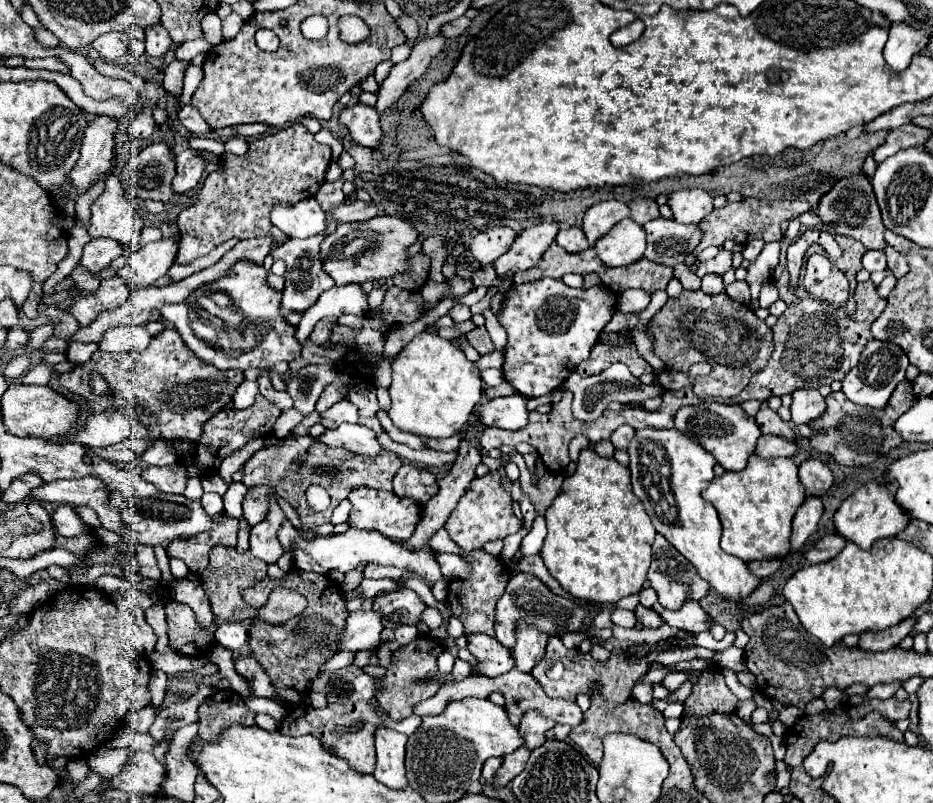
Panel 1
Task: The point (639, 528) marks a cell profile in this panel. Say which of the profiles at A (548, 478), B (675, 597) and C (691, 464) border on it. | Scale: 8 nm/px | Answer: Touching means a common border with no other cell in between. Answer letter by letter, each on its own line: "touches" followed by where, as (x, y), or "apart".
A: touches (555, 497)
B: touches (651, 559)
C: touches (641, 501)

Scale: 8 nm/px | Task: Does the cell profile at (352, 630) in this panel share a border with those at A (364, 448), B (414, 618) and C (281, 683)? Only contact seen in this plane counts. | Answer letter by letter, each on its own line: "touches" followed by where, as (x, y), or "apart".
A: apart
B: touches (382, 616)
C: touches (343, 631)

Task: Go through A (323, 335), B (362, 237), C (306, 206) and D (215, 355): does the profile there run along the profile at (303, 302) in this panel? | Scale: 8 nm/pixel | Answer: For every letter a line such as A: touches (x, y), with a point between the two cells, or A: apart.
A: apart
B: touches (321, 262)
C: touches (305, 238)
D: touches (279, 302)

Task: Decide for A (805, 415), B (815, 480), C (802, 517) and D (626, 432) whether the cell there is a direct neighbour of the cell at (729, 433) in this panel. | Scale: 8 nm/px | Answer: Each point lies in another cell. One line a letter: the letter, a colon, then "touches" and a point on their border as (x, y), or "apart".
A: apart
B: apart
C: apart
D: apart

